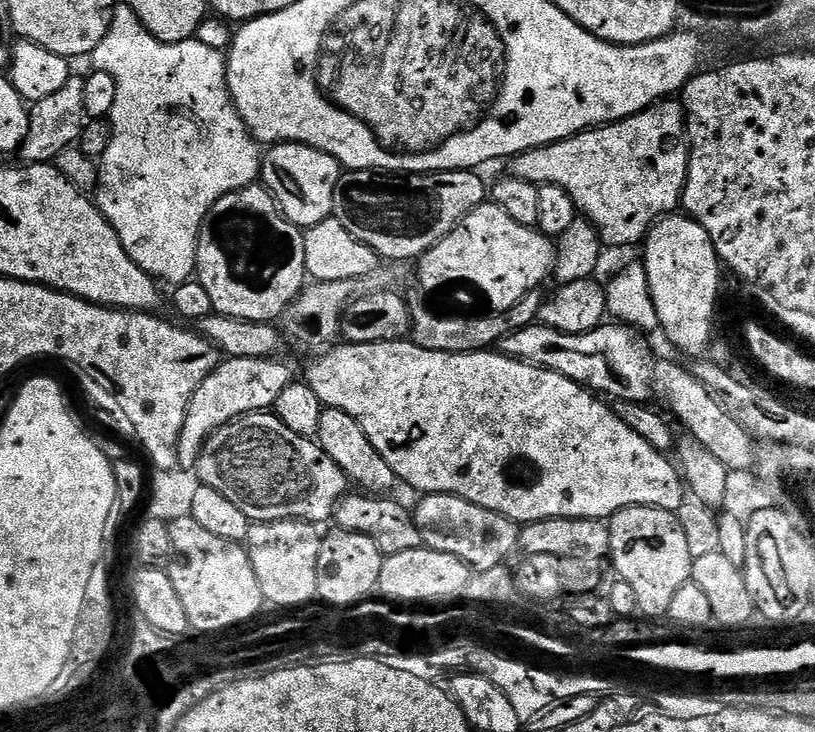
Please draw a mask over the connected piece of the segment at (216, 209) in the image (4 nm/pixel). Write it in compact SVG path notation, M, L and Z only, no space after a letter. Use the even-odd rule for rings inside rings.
M259 183L234 190L218 198L202 222L195 279L206 286L213 313L254 322L275 321L306 287L304 232L281 214L272 193Z

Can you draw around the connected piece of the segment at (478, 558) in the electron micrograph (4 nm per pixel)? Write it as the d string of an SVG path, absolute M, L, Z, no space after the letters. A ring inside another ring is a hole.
M428 494L417 508L414 508L416 526L424 539L423 547L433 548L442 554L454 554L454 558L462 558L462 562L468 564L469 569L476 572L485 572L501 567L504 560L512 551L517 551L520 542L520 528L513 520L502 514L494 514L494 510L486 510L466 498L457 496L442 496L439 494Z

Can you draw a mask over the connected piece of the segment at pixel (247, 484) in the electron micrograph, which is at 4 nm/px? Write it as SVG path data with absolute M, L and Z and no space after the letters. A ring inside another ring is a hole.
M271 411L250 412L240 416L231 424L223 424L216 429L207 440L196 459L194 475L200 484L210 486L210 490L218 490L223 494L250 522L262 520L306 520L310 524L319 525L320 520L331 521L338 501L350 488L348 475L345 474L316 443L315 439L294 434L290 426L286 426Z

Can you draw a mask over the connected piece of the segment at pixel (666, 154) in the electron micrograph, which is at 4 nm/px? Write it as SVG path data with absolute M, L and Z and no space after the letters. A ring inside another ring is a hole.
M665 98L657 100L651 104L646 110L642 110L633 116L627 116L621 120L616 120L613 124L602 124L598 128L587 128L585 132L574 134L565 140L559 140L553 144L547 144L541 148L531 148L525 152L518 153L517 156L511 157L510 168L511 175L522 178L526 182L534 185L553 184L554 186L562 186L562 190L566 190L566 194L570 194L570 198L574 198L577 213L588 223L596 227L596 232L600 235L601 245L612 248L628 248L631 244L639 245L641 241L651 232L653 224L657 220L675 213L681 207L684 197L684 182L688 173L688 125L684 114L684 108L681 101L676 98Z

